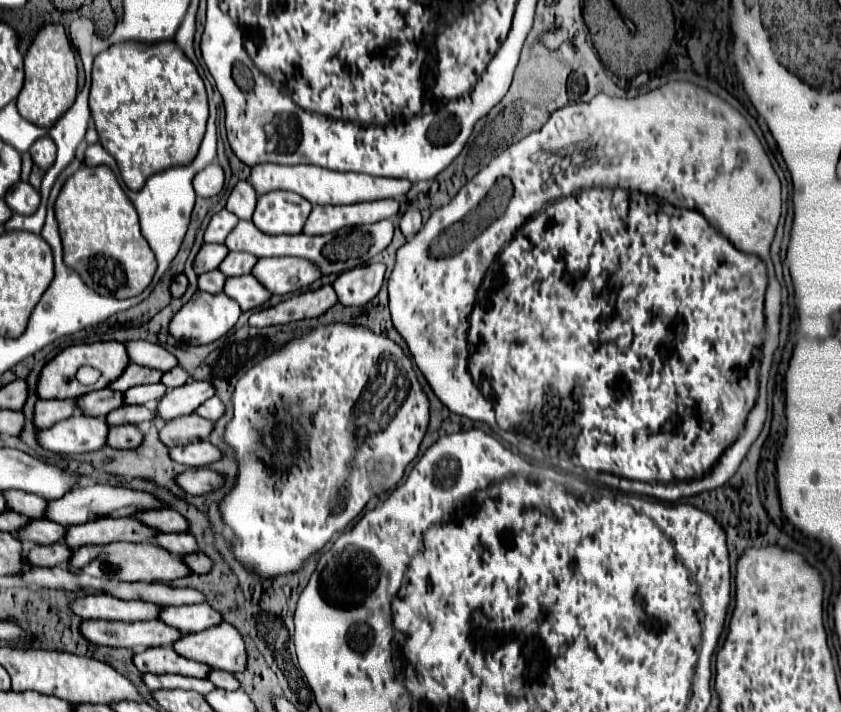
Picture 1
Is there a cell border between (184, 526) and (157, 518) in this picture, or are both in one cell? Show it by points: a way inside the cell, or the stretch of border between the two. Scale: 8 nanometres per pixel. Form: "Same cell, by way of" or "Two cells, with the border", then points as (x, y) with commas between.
Same cell, by way of (171, 525)

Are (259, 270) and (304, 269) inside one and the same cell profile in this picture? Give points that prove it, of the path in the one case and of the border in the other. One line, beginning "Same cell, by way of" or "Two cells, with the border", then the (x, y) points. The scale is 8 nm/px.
Same cell, by way of (301, 265)

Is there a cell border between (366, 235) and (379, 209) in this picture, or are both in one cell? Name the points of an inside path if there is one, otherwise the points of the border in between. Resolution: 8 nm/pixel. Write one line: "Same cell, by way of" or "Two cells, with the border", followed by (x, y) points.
Two cells, with the border (303, 233), (309, 235), (324, 235), (329, 234), (330, 232), (341, 230), (342, 228), (373, 224), (374, 222), (379, 222), (380, 220), (394, 220)

